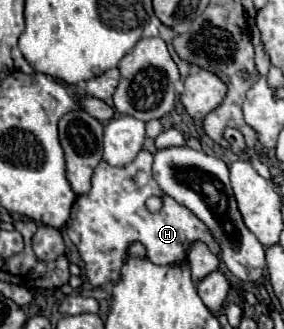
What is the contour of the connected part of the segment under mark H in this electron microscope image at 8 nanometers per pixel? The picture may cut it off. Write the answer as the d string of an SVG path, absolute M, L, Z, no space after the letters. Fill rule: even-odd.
M139 151L139 155L125 167L111 167L101 161L93 171L89 193L77 195L73 203L65 233L85 261L85 275L93 287L119 281L127 247L135 241L141 241L147 247L147 257L157 265L181 263L195 241L207 243L215 255L221 251L201 219L159 191L159 185L151 177L151 163L153 155L149 151ZM151 195L159 195L163 199L163 207L157 213L151 213L145 207L145 199Z

